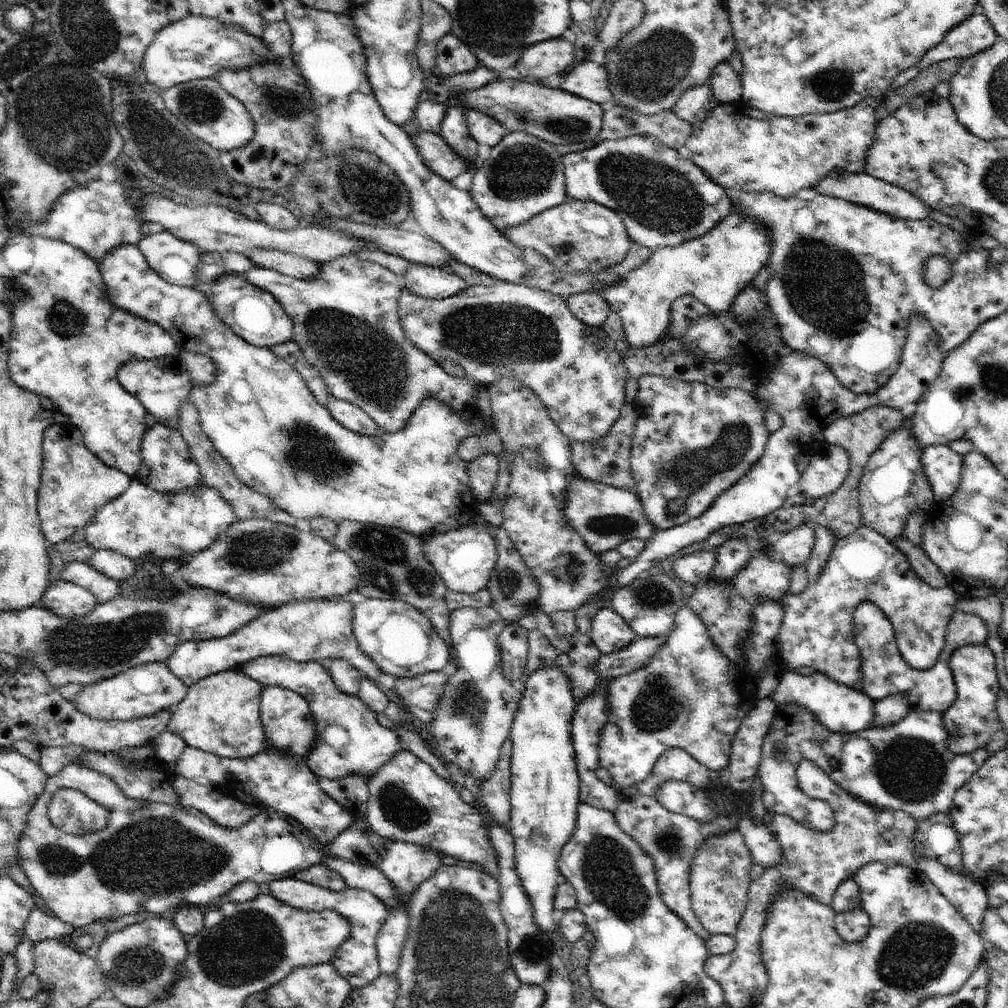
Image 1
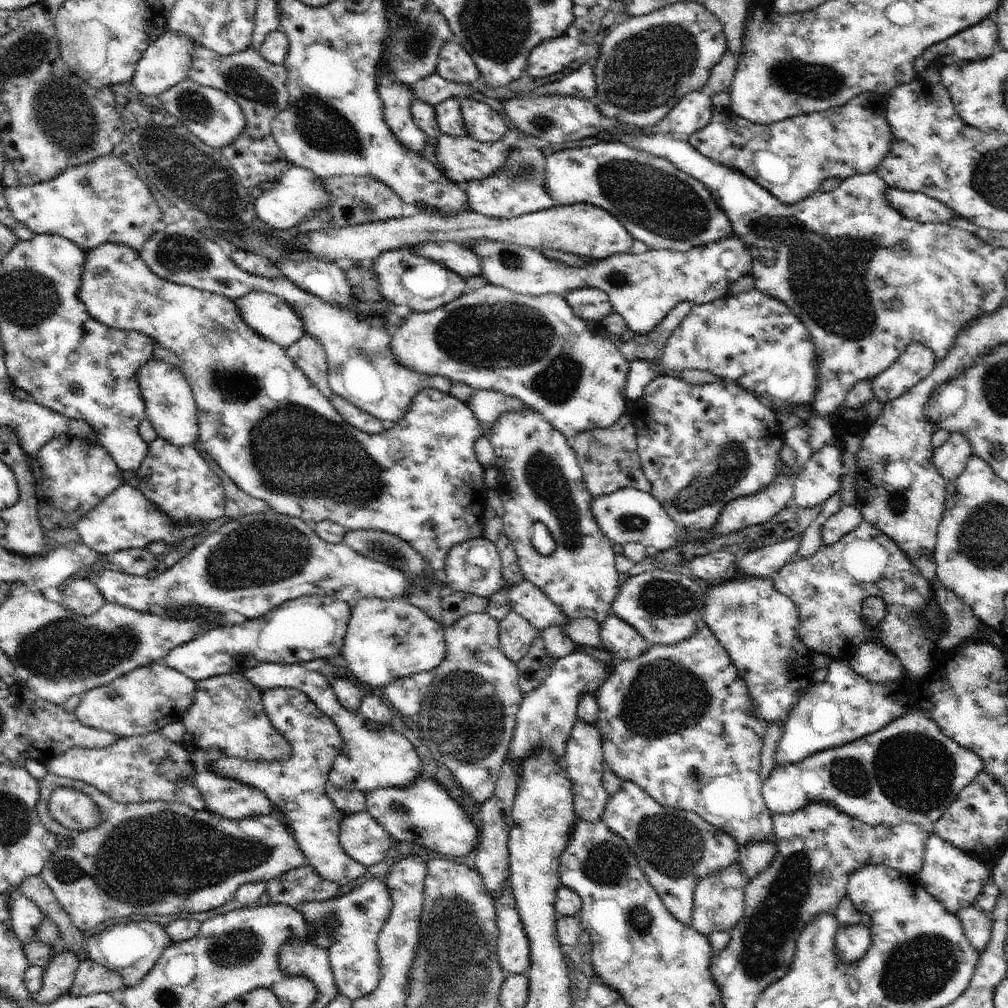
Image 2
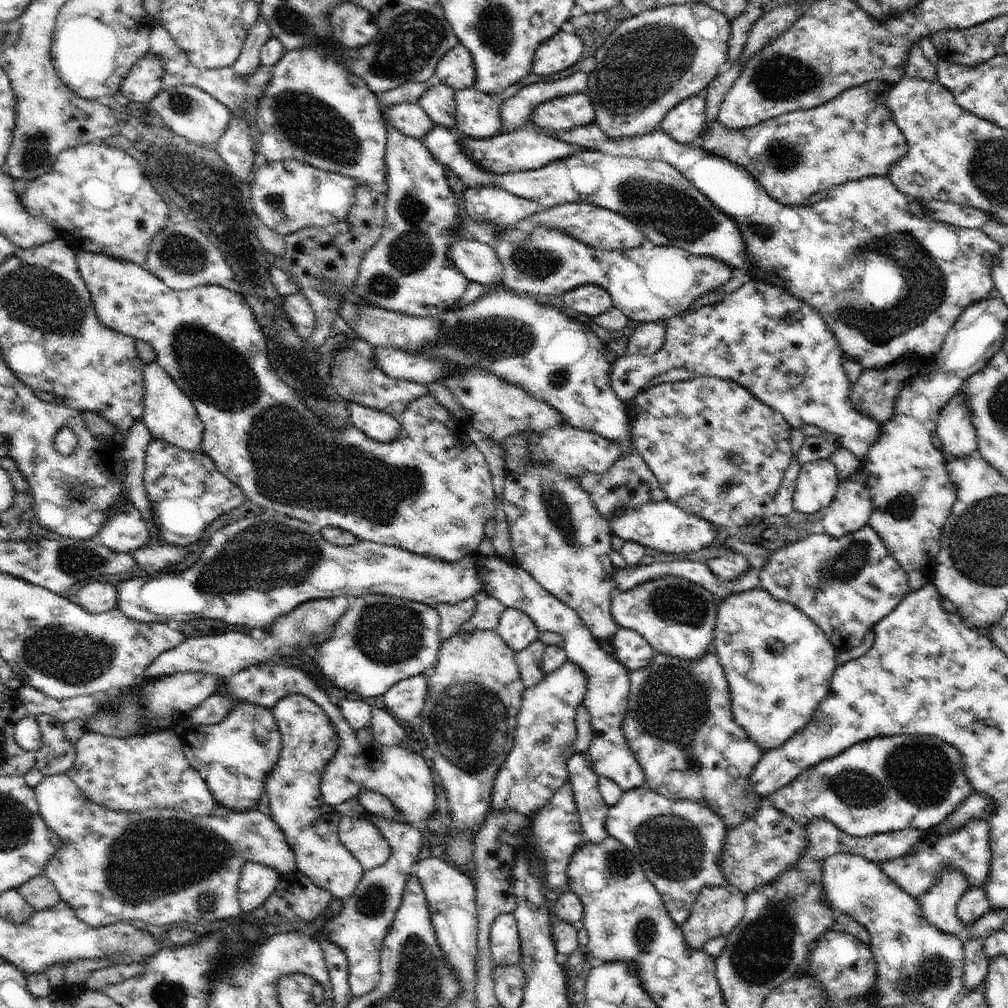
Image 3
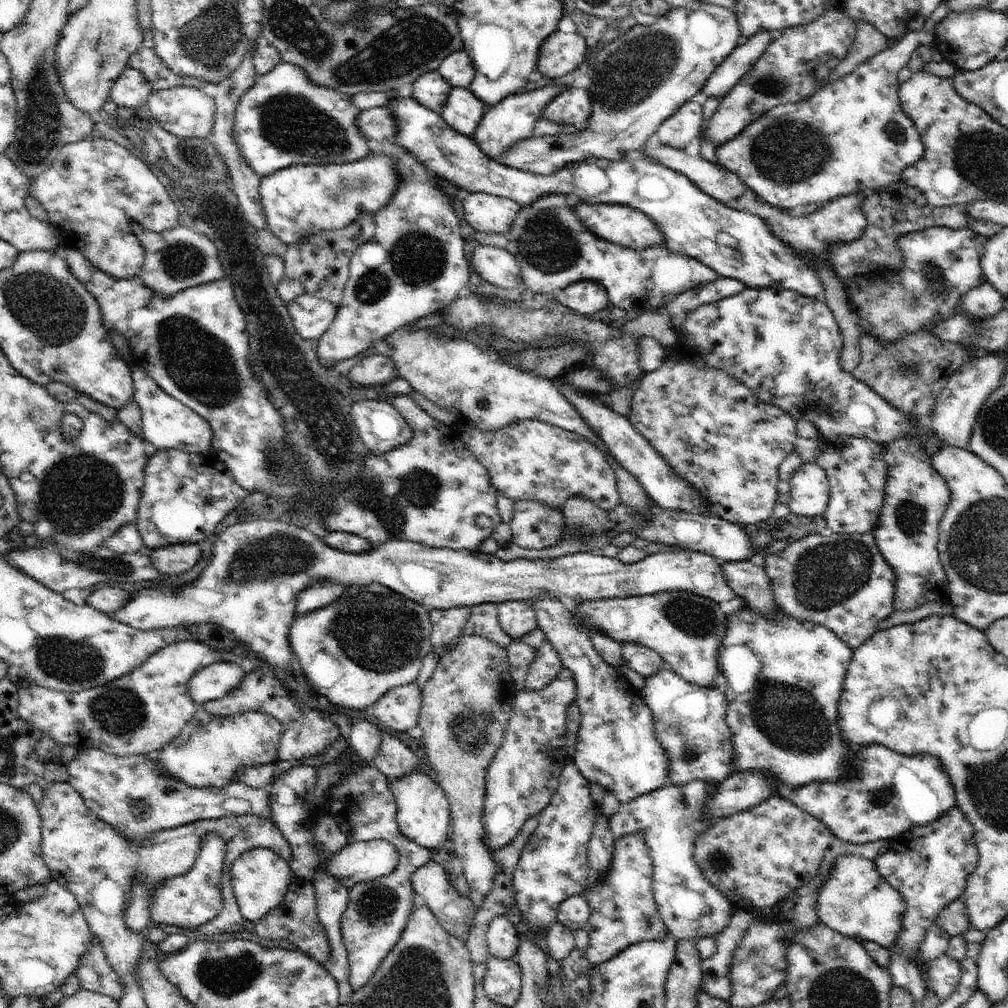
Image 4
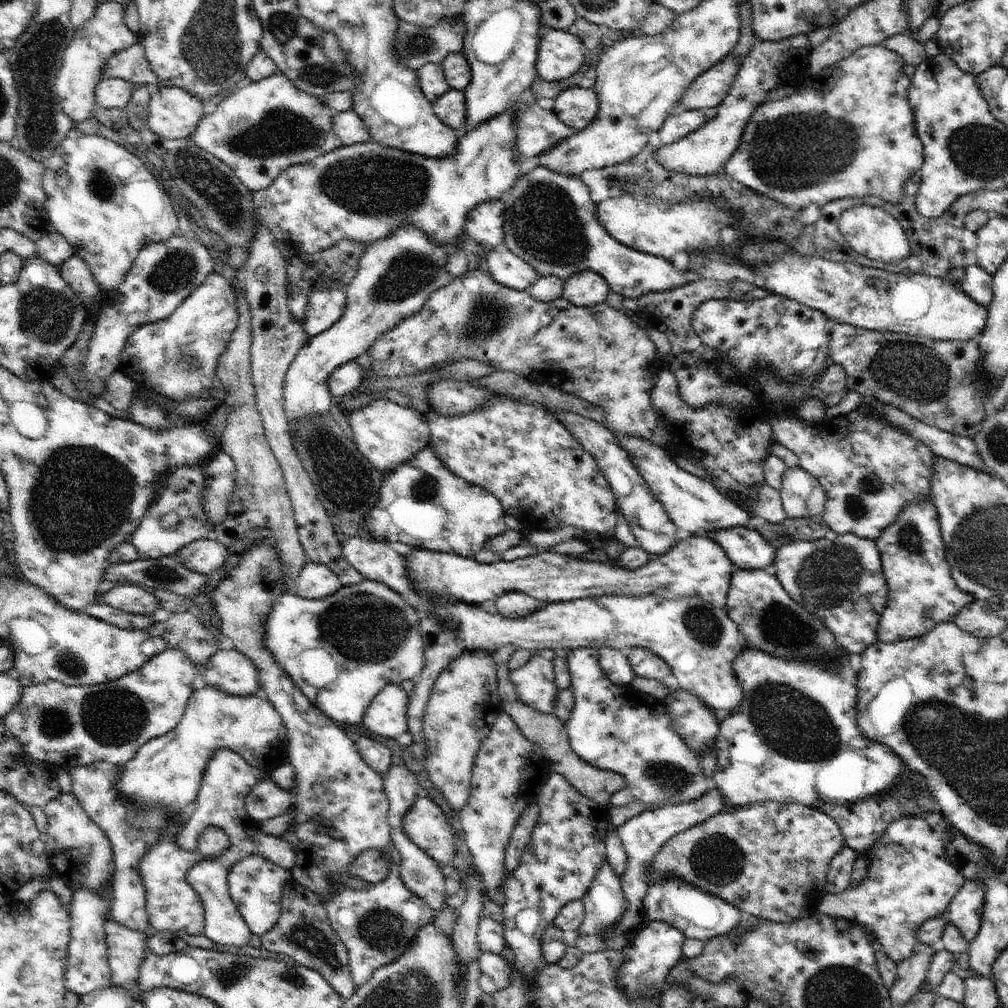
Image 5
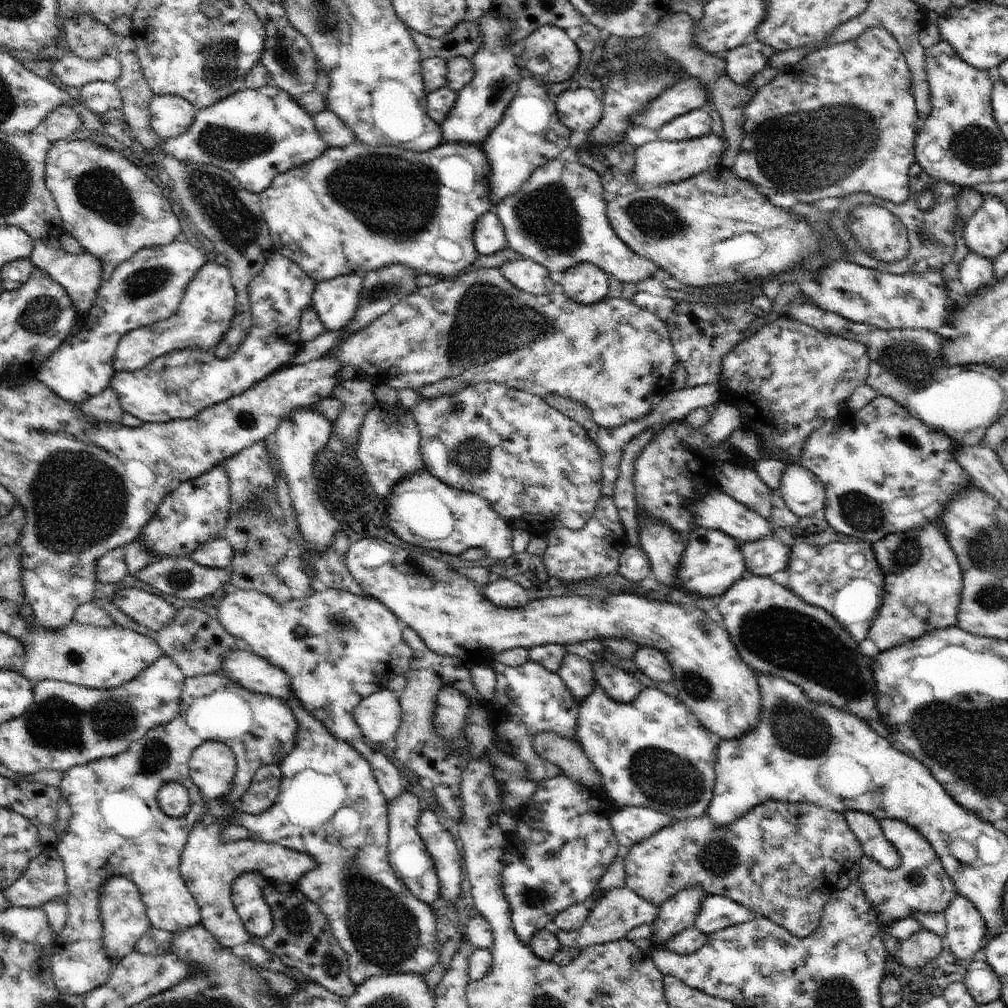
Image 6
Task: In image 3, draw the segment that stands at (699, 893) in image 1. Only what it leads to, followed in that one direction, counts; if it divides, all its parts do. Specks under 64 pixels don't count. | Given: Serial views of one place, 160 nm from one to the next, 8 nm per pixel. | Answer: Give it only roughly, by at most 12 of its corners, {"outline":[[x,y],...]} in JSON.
{"outline":[[732,884],[702,888],[680,927],[702,950],[740,924],[745,896]]}

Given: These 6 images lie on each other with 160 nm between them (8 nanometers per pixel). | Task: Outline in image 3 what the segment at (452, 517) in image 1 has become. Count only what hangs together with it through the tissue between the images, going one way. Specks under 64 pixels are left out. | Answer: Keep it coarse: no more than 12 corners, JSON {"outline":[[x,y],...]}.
{"outline":[[78,251],[248,501],[433,560],[478,554],[484,454],[432,394],[399,437],[276,376],[244,296]]}

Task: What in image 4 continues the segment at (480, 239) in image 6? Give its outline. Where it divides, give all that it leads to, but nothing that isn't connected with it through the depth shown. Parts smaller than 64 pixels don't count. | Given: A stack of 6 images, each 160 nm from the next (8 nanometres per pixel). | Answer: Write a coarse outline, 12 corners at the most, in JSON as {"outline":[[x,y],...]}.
{"outline":[[470,193],[461,218],[475,231],[505,234],[523,209],[514,200]]}

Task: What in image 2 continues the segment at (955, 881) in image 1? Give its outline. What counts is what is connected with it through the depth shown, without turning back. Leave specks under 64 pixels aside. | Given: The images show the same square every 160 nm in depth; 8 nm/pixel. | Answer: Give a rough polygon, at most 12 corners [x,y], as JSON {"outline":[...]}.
{"outline":[[976,905],[958,911],[980,956],[992,936],[992,917]]}

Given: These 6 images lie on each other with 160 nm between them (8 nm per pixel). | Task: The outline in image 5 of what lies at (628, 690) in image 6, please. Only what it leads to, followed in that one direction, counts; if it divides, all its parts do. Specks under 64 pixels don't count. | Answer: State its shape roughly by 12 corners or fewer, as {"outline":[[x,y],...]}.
{"outline":[[598,649],[601,670],[616,686],[631,686],[636,678],[624,653]]}

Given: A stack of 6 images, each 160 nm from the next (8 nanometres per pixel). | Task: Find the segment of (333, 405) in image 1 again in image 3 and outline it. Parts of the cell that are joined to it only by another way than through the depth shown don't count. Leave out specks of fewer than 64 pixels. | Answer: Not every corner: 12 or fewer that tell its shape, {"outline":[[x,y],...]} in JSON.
{"outline":[[349,401],[350,423],[368,438],[399,437],[394,416]]}

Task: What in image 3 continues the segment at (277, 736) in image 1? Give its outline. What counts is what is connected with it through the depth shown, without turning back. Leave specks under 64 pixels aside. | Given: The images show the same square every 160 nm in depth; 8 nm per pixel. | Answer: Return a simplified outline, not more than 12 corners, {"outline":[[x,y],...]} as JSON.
{"outline":[[302,694],[270,710],[283,743],[270,817],[297,872],[348,900],[365,871],[322,800],[340,740]]}

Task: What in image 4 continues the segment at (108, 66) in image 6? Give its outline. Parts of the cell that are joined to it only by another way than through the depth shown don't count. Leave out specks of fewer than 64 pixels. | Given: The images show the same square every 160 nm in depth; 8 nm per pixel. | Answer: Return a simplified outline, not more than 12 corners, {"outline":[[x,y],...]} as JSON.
{"outline":[[151,29],[144,30],[127,67],[142,71],[154,91],[184,85],[214,97],[217,85],[180,76],[156,54]]}

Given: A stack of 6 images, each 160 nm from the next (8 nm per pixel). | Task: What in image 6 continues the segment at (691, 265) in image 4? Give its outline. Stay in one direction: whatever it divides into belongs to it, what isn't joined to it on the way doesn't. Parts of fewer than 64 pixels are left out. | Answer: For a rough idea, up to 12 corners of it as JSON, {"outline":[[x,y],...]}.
{"outline":[[559,157],[494,206],[508,247],[549,273],[620,283],[658,266],[612,229],[604,186]]}

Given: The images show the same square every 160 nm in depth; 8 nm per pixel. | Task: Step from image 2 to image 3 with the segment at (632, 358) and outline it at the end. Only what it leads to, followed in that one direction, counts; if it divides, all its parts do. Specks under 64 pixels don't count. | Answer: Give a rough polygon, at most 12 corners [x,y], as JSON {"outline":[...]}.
{"outline":[[664,321],[635,325],[624,354],[654,356],[664,345]]}

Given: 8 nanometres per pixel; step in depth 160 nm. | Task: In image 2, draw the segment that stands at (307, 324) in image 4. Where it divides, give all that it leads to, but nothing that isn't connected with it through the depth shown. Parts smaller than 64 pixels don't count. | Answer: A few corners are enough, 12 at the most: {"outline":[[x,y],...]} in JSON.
{"outline":[[281,296],[232,301],[251,329],[283,349],[305,335]]}

